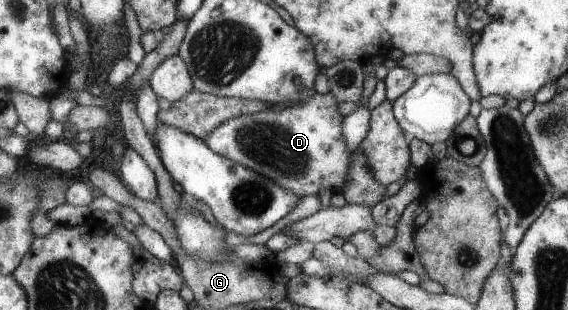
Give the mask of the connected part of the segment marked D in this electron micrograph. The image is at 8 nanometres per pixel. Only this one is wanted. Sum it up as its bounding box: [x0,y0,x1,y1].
[204,92,351,196]

